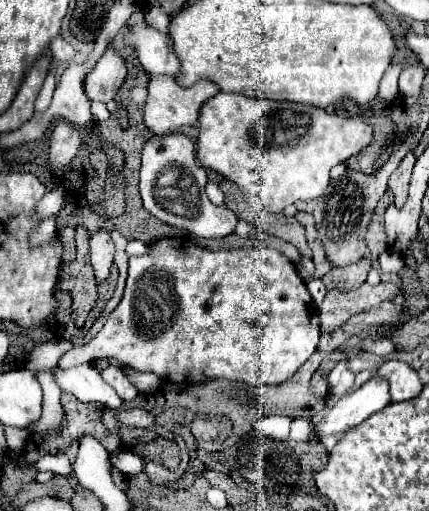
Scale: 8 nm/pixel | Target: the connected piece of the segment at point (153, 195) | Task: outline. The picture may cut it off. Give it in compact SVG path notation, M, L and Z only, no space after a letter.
M168 134L164 138L152 138L142 150L140 168L140 196L144 208L158 220L186 230L198 238L224 238L234 232L236 216L226 206L214 206L206 192L206 172L194 158L194 144L184 134Z

